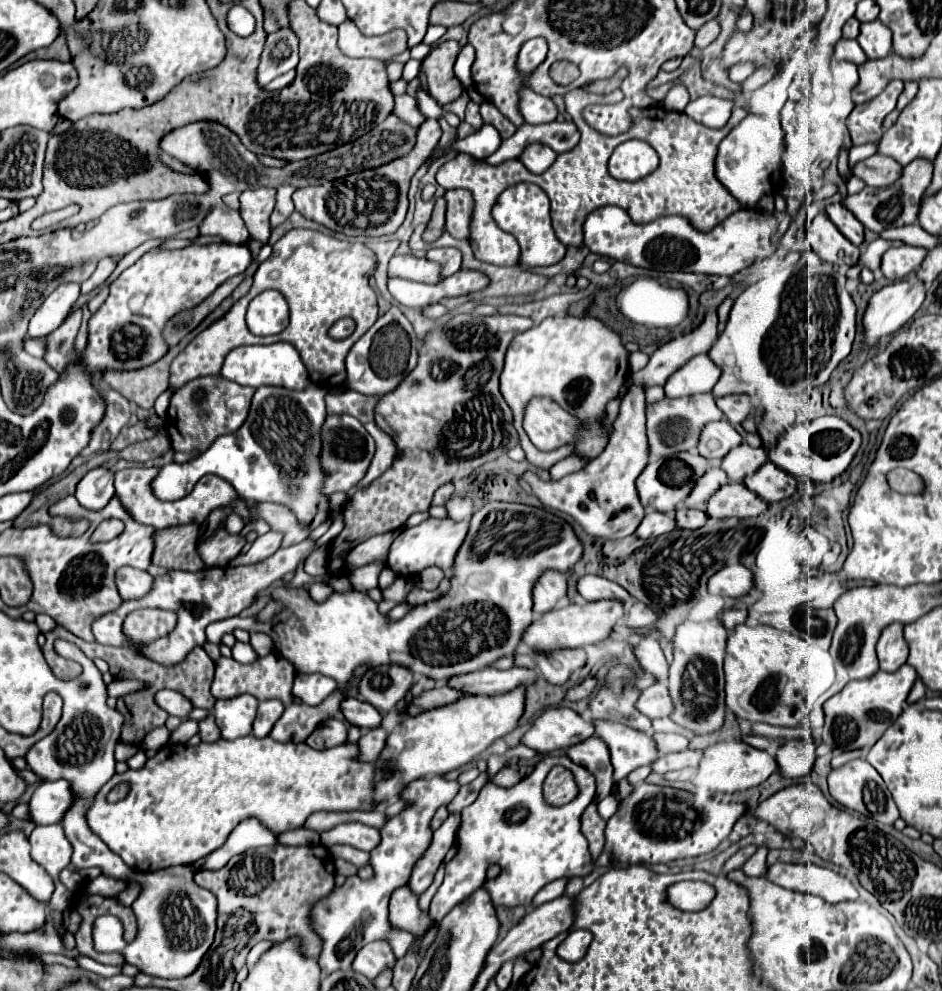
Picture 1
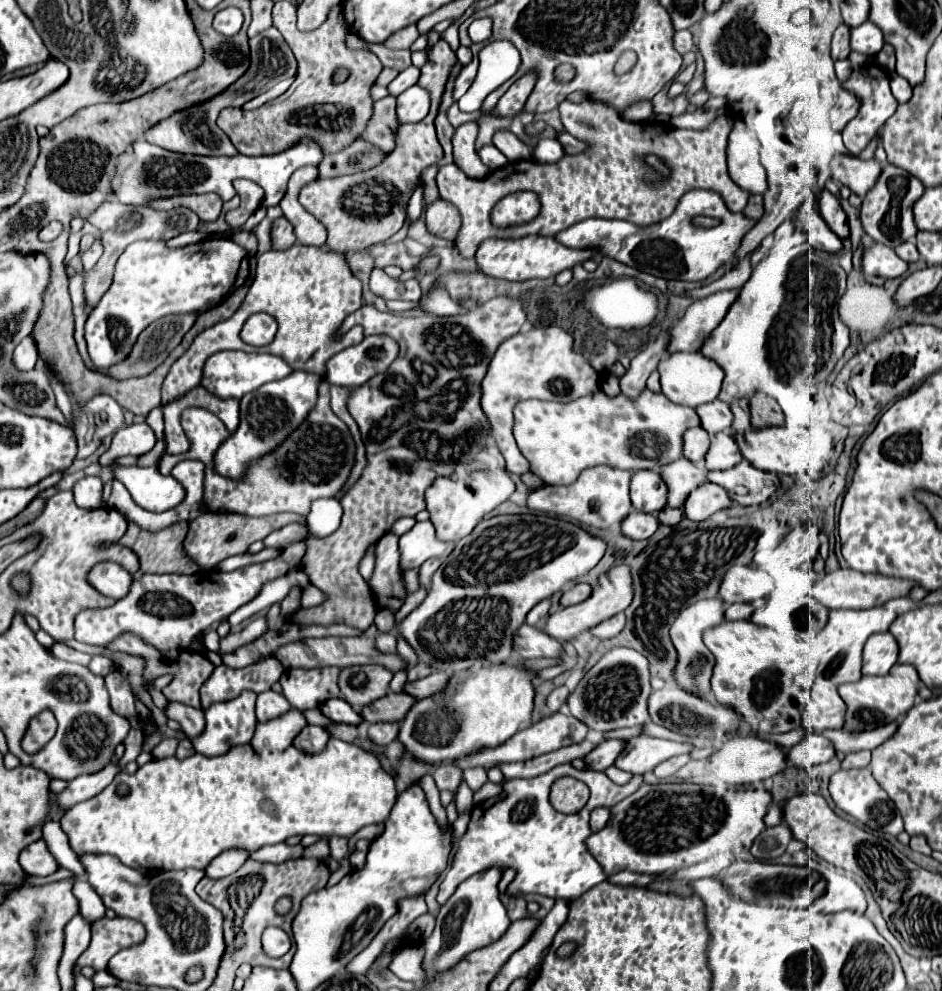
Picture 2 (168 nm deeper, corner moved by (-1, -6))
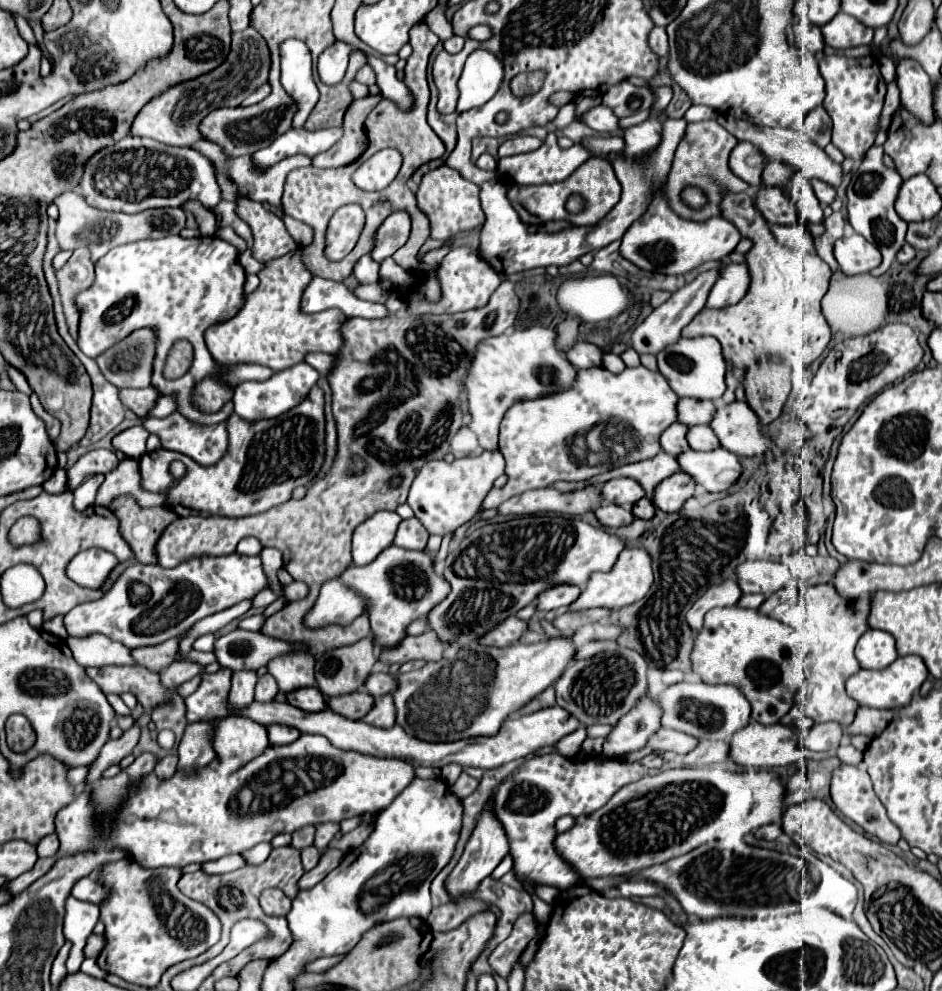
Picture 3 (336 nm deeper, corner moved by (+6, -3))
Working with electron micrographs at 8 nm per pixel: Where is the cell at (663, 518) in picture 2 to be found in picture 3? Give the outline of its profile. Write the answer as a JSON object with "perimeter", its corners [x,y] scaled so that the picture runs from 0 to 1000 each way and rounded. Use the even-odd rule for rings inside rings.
{"perimeter":[[[682,503],[682,505],[677,505],[675,509],[673,509],[673,521],[675,523],[684,523],[684,525],[690,525],[690,523],[694,523],[694,519],[696,519],[696,511],[694,511],[694,507],[690,505],[690,503]]]}

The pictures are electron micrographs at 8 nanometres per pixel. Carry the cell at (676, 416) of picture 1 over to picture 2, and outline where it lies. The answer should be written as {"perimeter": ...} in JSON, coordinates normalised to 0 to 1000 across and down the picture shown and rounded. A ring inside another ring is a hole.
{"perimeter":[[[638,393],[606,407],[551,405],[547,411],[545,441],[551,455],[579,489],[604,489],[617,475],[646,469],[668,475],[697,475],[700,471],[725,461],[725,437],[742,429],[736,411],[719,409],[704,397],[683,393],[674,403],[661,397],[646,401]]]}

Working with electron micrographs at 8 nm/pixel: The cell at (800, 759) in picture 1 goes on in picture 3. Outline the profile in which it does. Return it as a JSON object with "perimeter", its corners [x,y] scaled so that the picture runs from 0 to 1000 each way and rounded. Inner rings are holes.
{"perimeter":[[[879,729],[879,731],[864,731],[858,737],[858,741],[849,741],[847,749],[851,755],[862,759],[881,759],[890,755],[894,743],[896,743],[896,735],[885,729]]]}

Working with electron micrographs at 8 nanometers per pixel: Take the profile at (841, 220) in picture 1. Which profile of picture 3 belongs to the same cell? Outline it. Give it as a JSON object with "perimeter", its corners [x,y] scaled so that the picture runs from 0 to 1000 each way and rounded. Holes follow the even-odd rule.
{"perimeter":[[[847,174],[841,180],[839,186],[839,200],[843,202],[847,214],[851,214],[851,220],[860,226],[873,226],[875,224],[875,212],[870,202],[866,200],[862,186],[858,180],[847,178]]]}

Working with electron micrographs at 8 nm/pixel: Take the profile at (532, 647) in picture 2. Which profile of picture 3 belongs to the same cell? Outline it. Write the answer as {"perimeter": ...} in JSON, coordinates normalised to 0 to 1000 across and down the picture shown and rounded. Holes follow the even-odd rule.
{"perimeter":[[[537,624],[537,628],[533,628],[533,632],[527,632],[524,636],[520,636],[520,640],[516,640],[516,644],[512,644],[512,650],[516,652],[527,652],[527,654],[535,654],[535,652],[544,652],[546,648],[550,648],[556,638],[561,636],[561,630],[552,624]]]}

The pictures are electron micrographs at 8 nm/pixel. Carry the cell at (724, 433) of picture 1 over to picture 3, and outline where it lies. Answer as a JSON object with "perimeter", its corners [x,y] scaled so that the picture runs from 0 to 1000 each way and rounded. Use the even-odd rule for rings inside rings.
{"perimeter":[[[715,426],[715,430],[709,430],[705,434],[703,442],[701,442],[701,448],[703,448],[705,456],[709,456],[713,460],[720,460],[720,458],[732,454],[728,438],[730,438],[730,430],[724,430],[722,426]]]}

